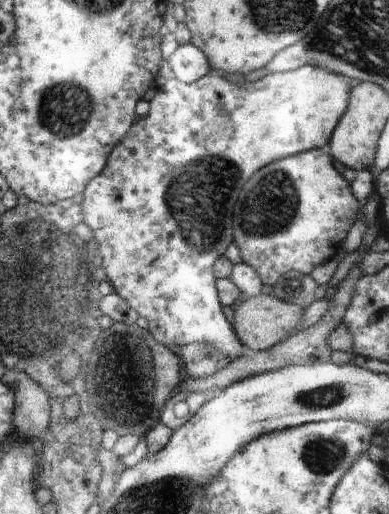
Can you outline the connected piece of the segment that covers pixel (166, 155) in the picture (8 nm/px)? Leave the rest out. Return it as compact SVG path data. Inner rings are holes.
M301 66L301 68L297 68L297 72L271 71L260 80L242 84L233 84L225 78L225 75L219 76L218 73L211 70L206 76L193 83L184 83L177 78L171 78L158 87L155 96L149 102L151 105L149 114L139 117L137 124L133 124L133 128L128 129L124 135L125 140L121 140L121 144L117 144L117 148L113 148L113 156L108 157L109 168L105 168L105 172L101 172L97 176L97 180L92 180L89 183L89 188L84 189L80 219L91 228L95 235L96 244L100 245L102 266L105 268L105 276L109 276L114 293L125 298L128 306L148 323L147 330L151 332L156 341L165 344L165 347L177 348L178 350L186 345L209 344L212 345L211 348L216 349L215 352L220 357L227 357L232 360L239 359L250 352L245 348L240 338L235 336L234 326L227 322L227 318L221 312L220 298L217 298L217 290L215 290L216 276L213 276L213 262L220 259L225 248L233 242L231 218L233 218L235 200L237 200L241 188L245 186L245 182L251 178L251 174L257 172L261 166L265 166L273 160L285 158L287 154L293 156L293 154L299 154L305 150L321 149L323 144L326 145L332 139L332 133L348 107L349 84L341 76L331 74L327 70L313 68L313 66Z

